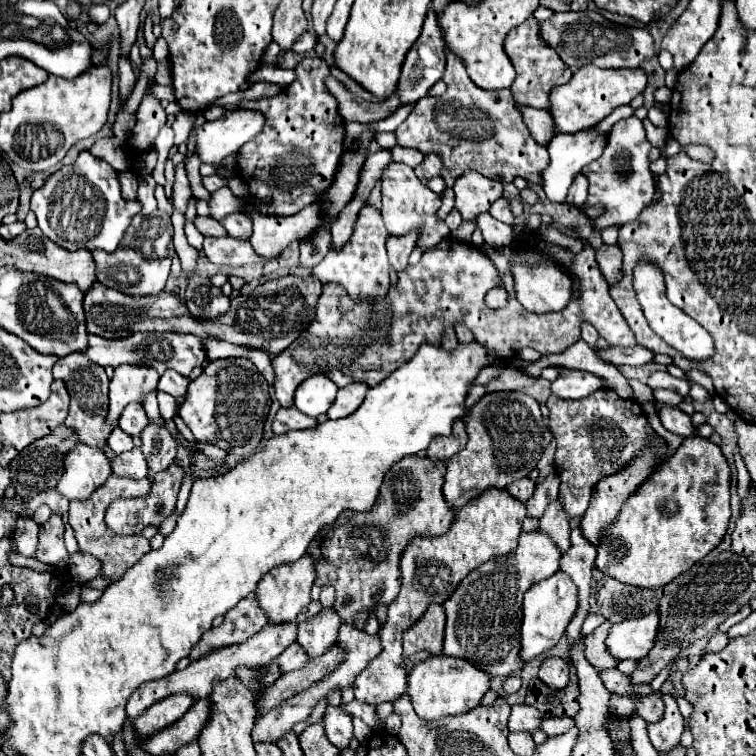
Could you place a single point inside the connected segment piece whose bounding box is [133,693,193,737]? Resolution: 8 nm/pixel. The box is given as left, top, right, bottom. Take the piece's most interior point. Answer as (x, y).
(167, 711)

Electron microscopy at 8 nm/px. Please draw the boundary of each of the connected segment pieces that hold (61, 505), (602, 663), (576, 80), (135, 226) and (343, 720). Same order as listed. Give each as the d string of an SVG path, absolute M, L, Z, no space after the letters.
M43 491L43 493L35 495L33 499L27 499L27 505L29 505L31 511L35 511L35 509L37 509L39 505L43 505L43 503L49 505L51 511L57 513L57 515L65 515L67 509L69 509L67 497L63 497L63 495L57 493L57 491Z
M605 621L601 627L597 627L591 635L585 637L585 659L597 669L597 671L603 671L603 669L613 669L617 667L617 659L607 653L607 645L605 645L605 639L607 639L607 633L611 629L611 623Z
M595 65L581 67L567 85L553 89L551 93L551 115L555 127L561 133L577 133L589 129L605 119L613 109L629 105L633 97L643 93L647 87L647 75L643 69L597 69Z
M157 211L149 217L137 215L131 221L131 227L125 231L131 241L129 247L119 247L113 253L95 249L93 251L93 263L97 265L97 281L105 287L119 289L121 293L127 295L153 295L165 287L169 269L171 269L171 259L173 259L173 225L171 219Z
M327 705L325 717L325 735L327 739L337 745L337 749L347 749L349 747L349 739L353 737L353 725L351 725L351 715L347 711L343 711L341 707L333 707Z

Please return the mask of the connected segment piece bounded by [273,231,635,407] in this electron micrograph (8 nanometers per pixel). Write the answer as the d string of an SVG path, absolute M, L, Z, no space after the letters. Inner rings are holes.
M537 231L515 241L523 241L517 243L517 247L525 251L527 265L539 265L541 259L551 259L569 275L575 275L579 279L579 297L571 299L565 309L555 313L529 313L515 297L513 273L509 269L501 273L475 245L445 237L437 249L423 253L417 265L407 265L397 273L397 285L391 285L389 293L373 305L357 305L341 285L323 285L311 325L273 359L275 395L281 407L293 407L299 383L317 373L329 377L337 387L345 387L353 381L375 387L409 361L419 345L439 345L443 331L457 323L465 323L475 339L497 351L503 361L515 357L521 347L531 347L543 355L561 353L579 341L583 323L591 323L609 345L635 345L633 331L609 295L609 285L597 267L591 243L585 243L583 251L573 255L565 247L543 241ZM493 287L503 287L507 291L507 305L503 309L489 309L485 305L485 293Z

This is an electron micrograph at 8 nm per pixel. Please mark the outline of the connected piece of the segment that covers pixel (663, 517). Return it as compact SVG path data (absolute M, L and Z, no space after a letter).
M691 437L621 507L617 521L601 533L595 567L621 583L663 587L711 553L729 527L731 471L719 445Z

